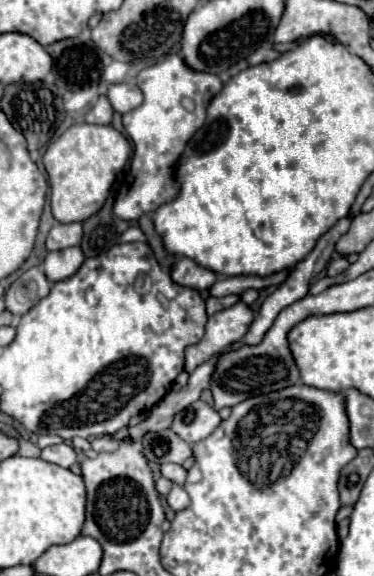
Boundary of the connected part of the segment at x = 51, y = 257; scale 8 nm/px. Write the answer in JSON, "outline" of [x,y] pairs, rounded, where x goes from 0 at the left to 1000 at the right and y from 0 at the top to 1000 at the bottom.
{"outline":[[[211,429],[142,436],[120,446],[120,477],[142,491],[168,488],[174,481],[190,481],[195,474],[206,474],[206,467],[217,464],[222,453],[227,453],[227,446]]]}

